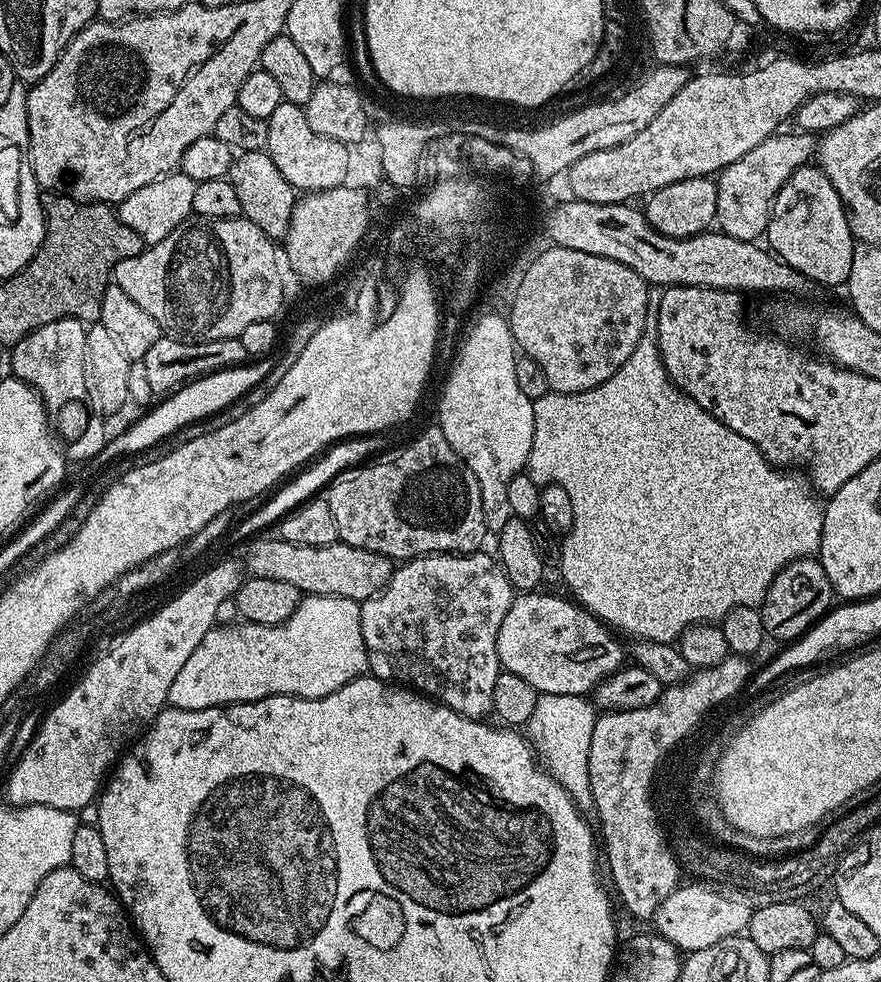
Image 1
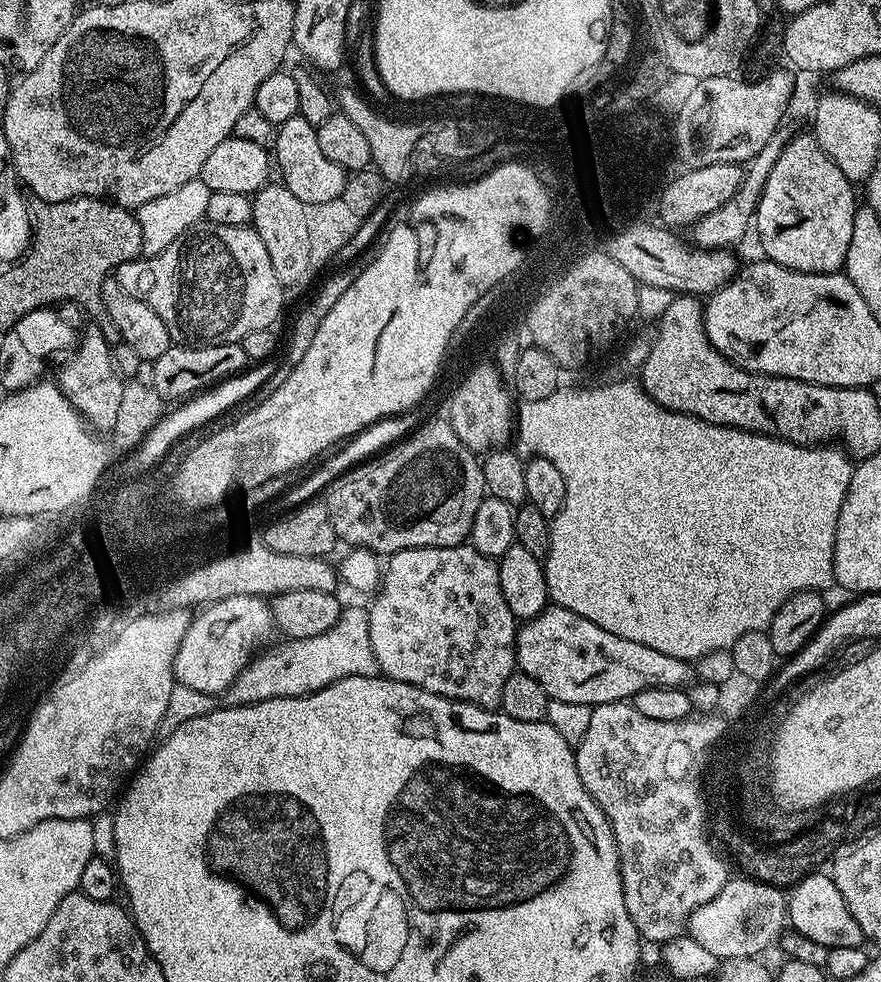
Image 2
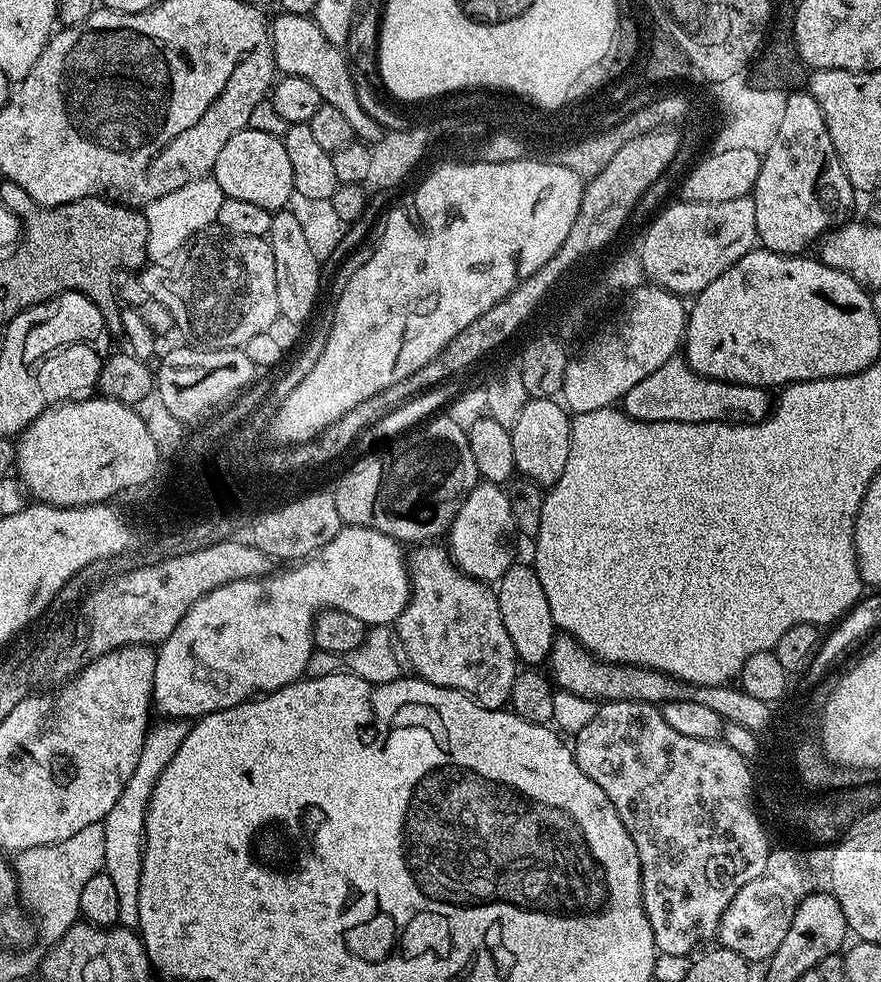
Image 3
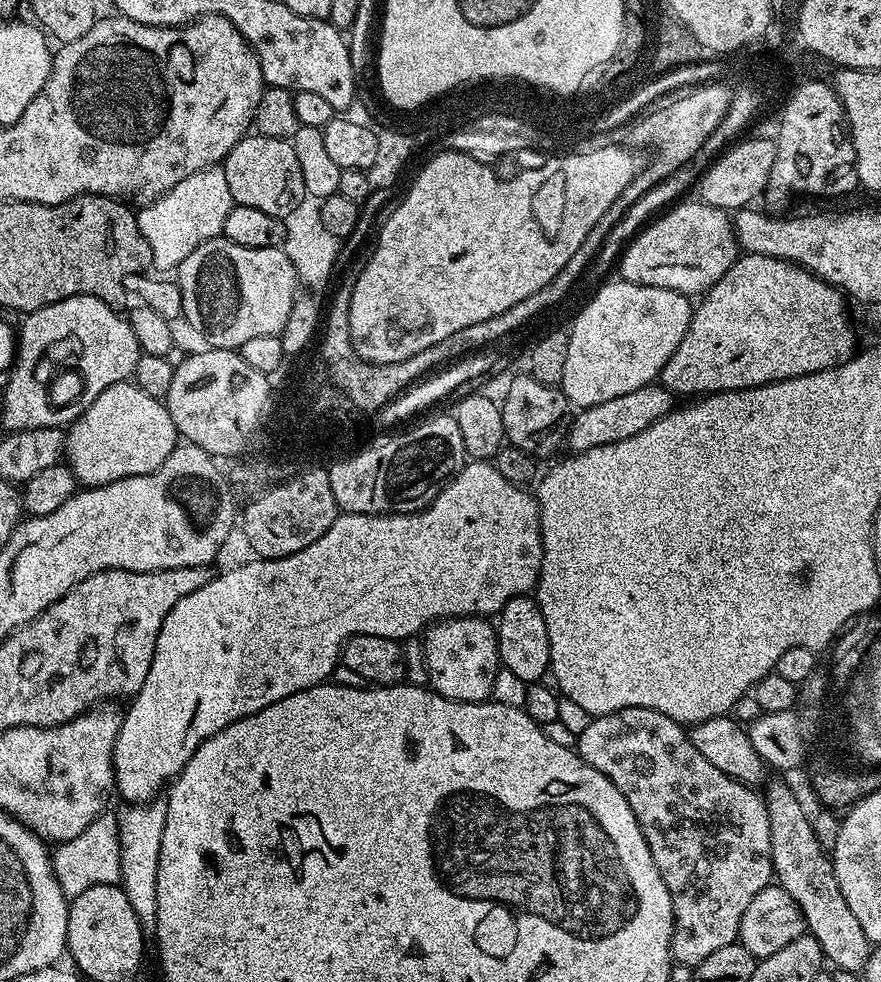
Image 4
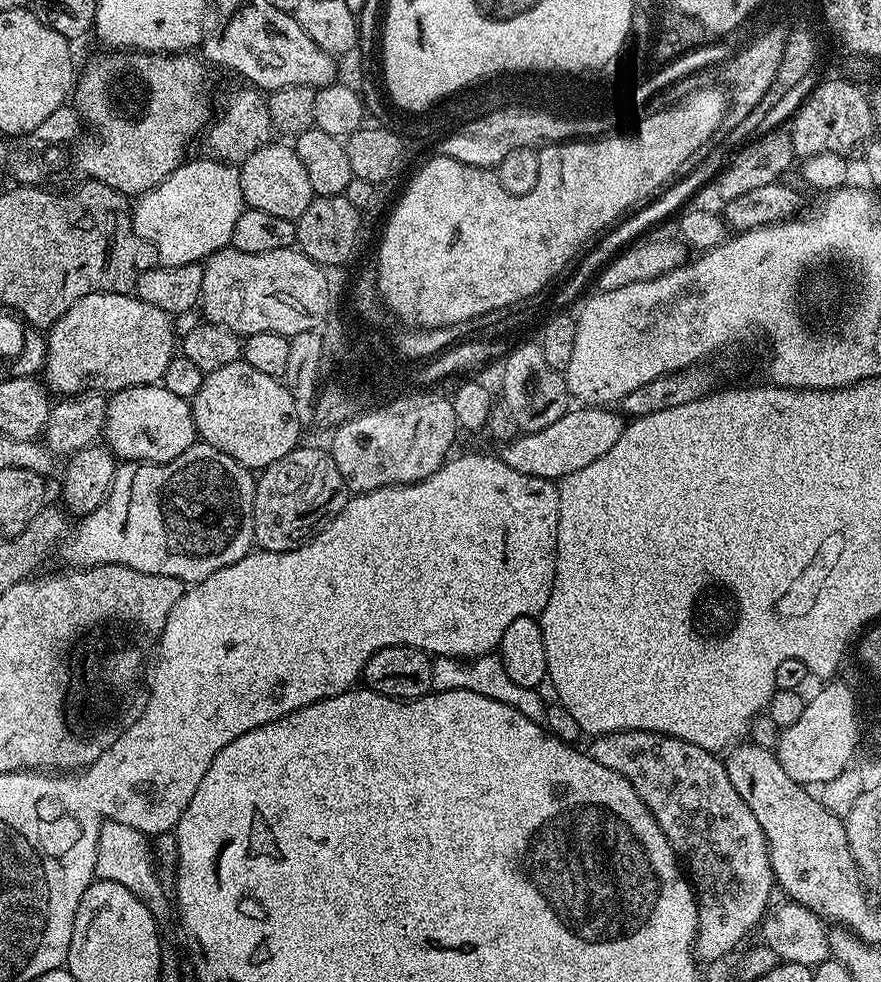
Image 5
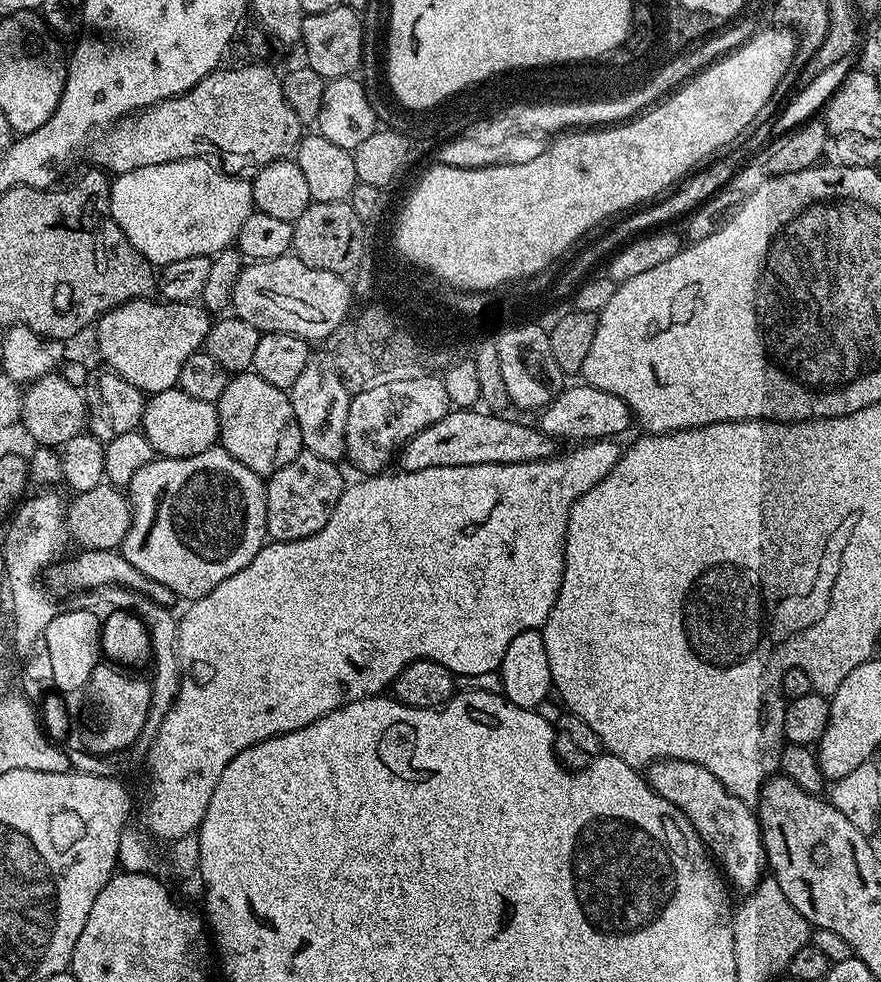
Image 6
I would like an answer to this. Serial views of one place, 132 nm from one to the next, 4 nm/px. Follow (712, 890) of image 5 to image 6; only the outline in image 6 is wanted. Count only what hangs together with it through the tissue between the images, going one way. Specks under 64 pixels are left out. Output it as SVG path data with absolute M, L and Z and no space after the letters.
M658 760L648 765L646 779L655 792L666 798L666 802L678 806L678 810L686 814L696 833L704 839L723 879L740 894L753 892L766 876L764 839L757 813L746 802L730 794L730 790L726 790L706 766L698 766L698 762Z

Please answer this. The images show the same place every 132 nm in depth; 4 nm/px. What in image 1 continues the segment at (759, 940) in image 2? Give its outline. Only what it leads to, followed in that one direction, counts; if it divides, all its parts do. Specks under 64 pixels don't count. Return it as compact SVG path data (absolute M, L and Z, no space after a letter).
M681 883L679 888L657 906L654 917L655 931L675 944L681 953L689 954L703 950L724 938L739 936L747 929L749 922L752 921L753 905L747 904L743 899L743 895L721 890L711 883Z

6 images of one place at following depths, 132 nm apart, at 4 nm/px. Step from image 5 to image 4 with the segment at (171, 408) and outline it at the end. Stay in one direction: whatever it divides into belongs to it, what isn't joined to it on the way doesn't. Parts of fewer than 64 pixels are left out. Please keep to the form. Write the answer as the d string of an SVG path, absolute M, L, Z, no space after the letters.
M134 382L111 384L67 429L66 463L81 485L97 488L158 470L177 443L174 418L161 397L146 394Z

